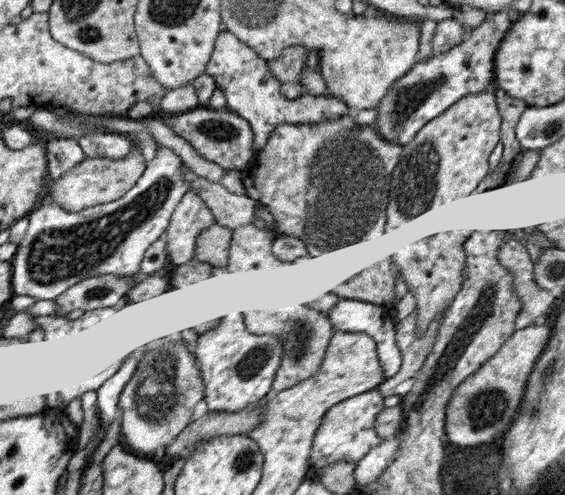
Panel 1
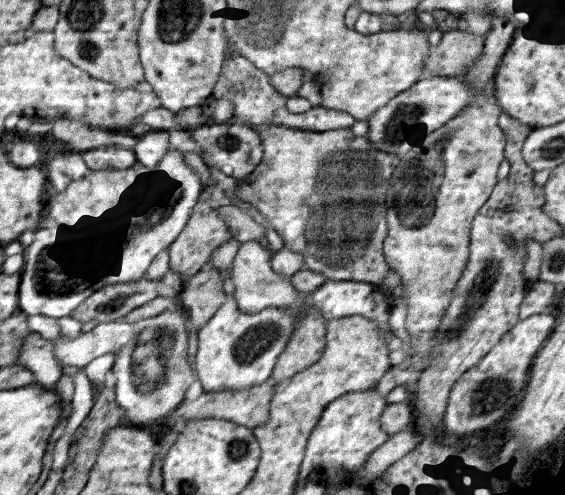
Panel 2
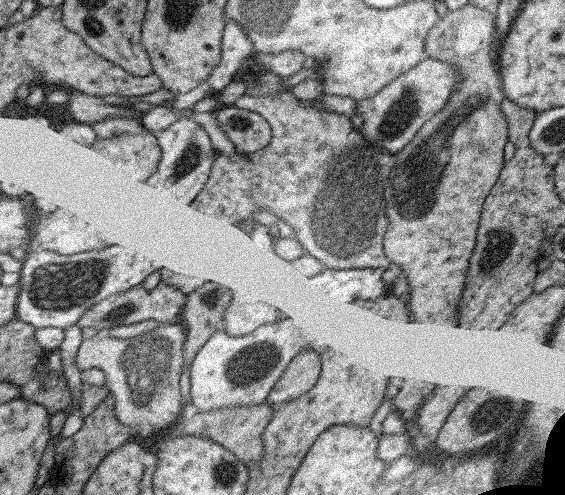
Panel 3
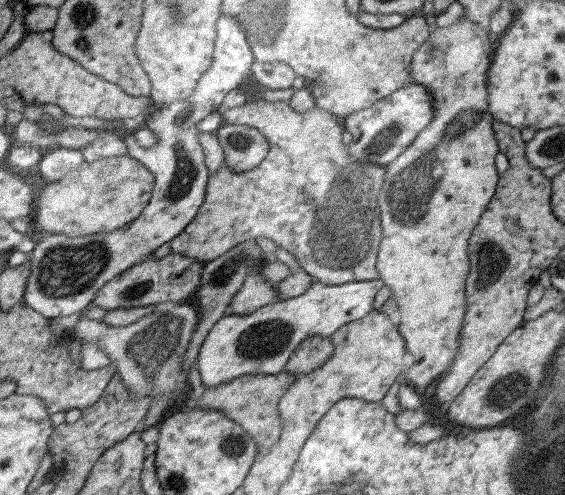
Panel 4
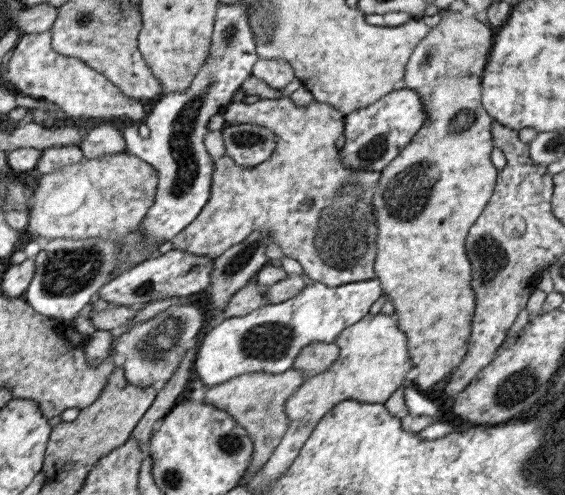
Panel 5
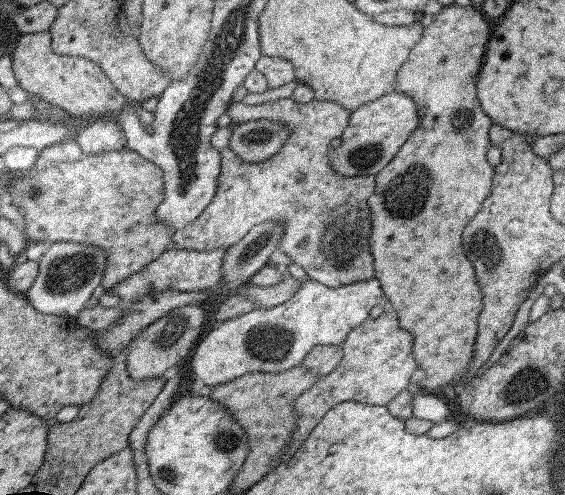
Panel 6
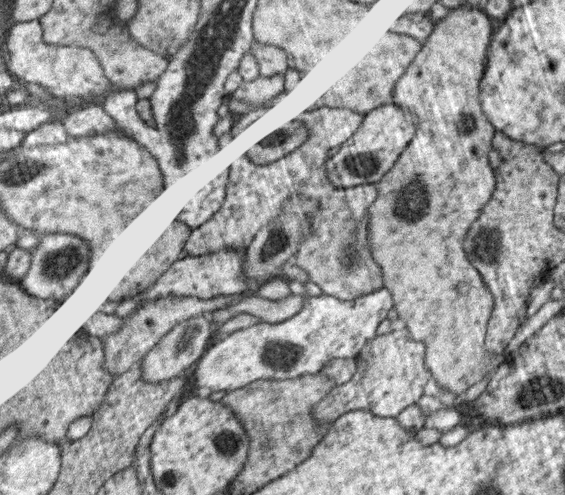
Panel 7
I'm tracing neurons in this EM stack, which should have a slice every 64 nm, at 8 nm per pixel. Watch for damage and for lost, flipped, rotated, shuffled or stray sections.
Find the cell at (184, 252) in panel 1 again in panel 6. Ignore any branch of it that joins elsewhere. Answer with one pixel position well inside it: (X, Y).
(327, 224)

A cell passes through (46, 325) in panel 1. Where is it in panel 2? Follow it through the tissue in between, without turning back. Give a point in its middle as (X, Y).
(152, 372)

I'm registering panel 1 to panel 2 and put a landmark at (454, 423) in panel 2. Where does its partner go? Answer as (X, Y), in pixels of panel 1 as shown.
(457, 434)

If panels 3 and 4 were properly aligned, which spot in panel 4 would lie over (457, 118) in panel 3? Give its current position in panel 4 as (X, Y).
(451, 133)

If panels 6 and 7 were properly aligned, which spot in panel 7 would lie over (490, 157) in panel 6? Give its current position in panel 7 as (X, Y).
(496, 164)

